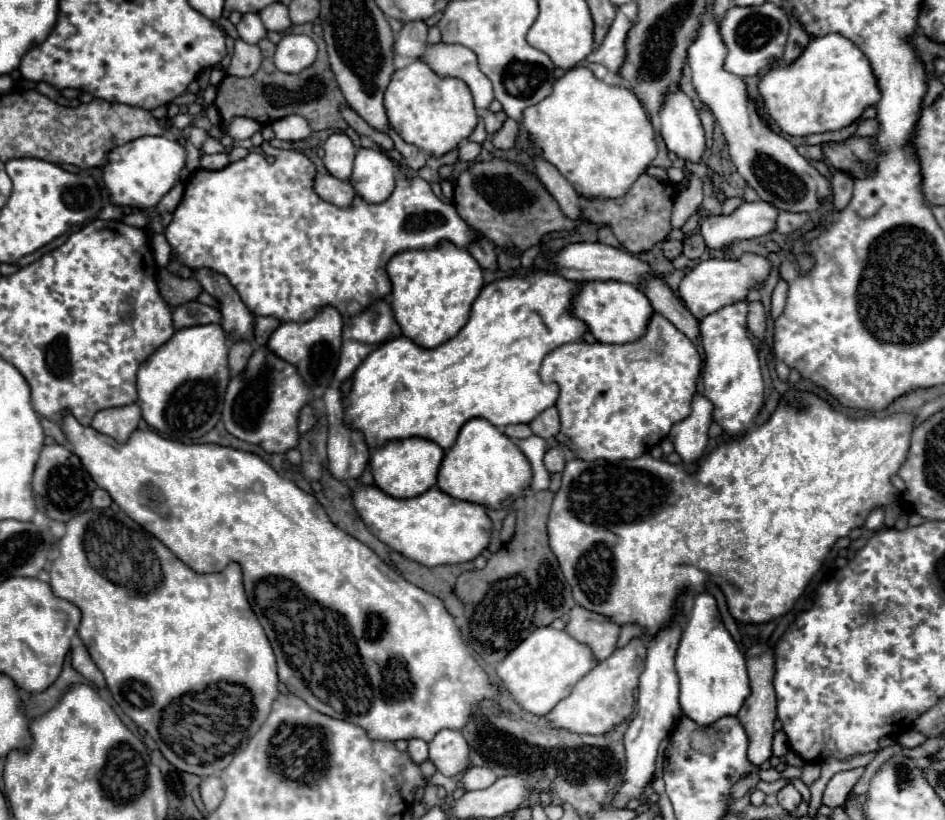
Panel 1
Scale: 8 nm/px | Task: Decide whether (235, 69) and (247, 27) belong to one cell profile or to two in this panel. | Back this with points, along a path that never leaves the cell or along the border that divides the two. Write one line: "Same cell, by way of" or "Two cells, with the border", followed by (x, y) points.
Two cells, with the border (239, 37), (248, 44), (258, 45)

